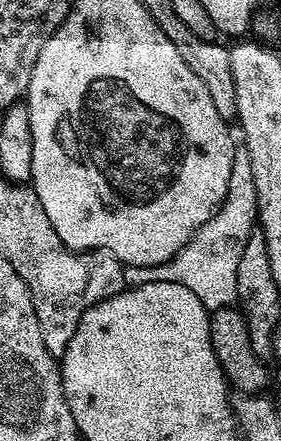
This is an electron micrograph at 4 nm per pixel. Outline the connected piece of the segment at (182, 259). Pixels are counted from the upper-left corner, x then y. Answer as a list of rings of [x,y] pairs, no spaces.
[[[241,145],[234,150],[231,176],[227,185],[227,197],[211,221],[200,227],[191,241],[169,262],[157,266],[124,266],[126,286],[137,286],[151,281],[175,281],[191,289],[206,307],[214,311],[230,306],[236,300],[236,281],[239,260],[248,237],[257,221],[257,198],[255,197],[255,173],[251,170],[251,157]]]

